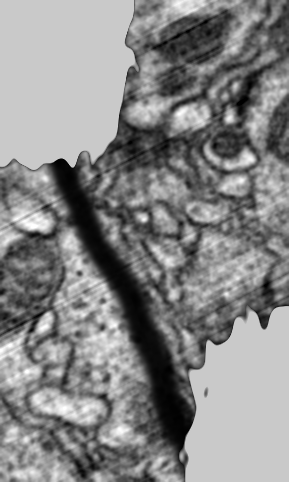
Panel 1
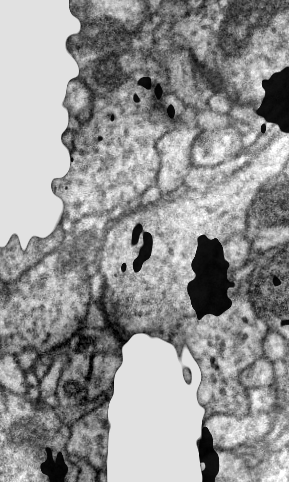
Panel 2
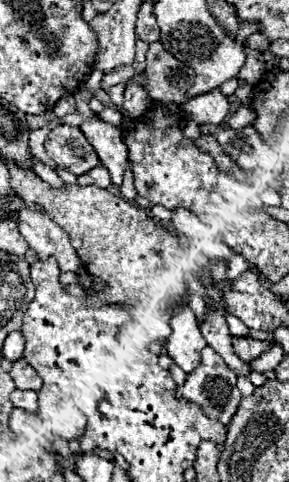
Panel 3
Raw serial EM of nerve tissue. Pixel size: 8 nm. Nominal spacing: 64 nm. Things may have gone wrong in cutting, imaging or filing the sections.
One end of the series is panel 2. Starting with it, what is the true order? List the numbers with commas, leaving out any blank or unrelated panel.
2, 3, 1

